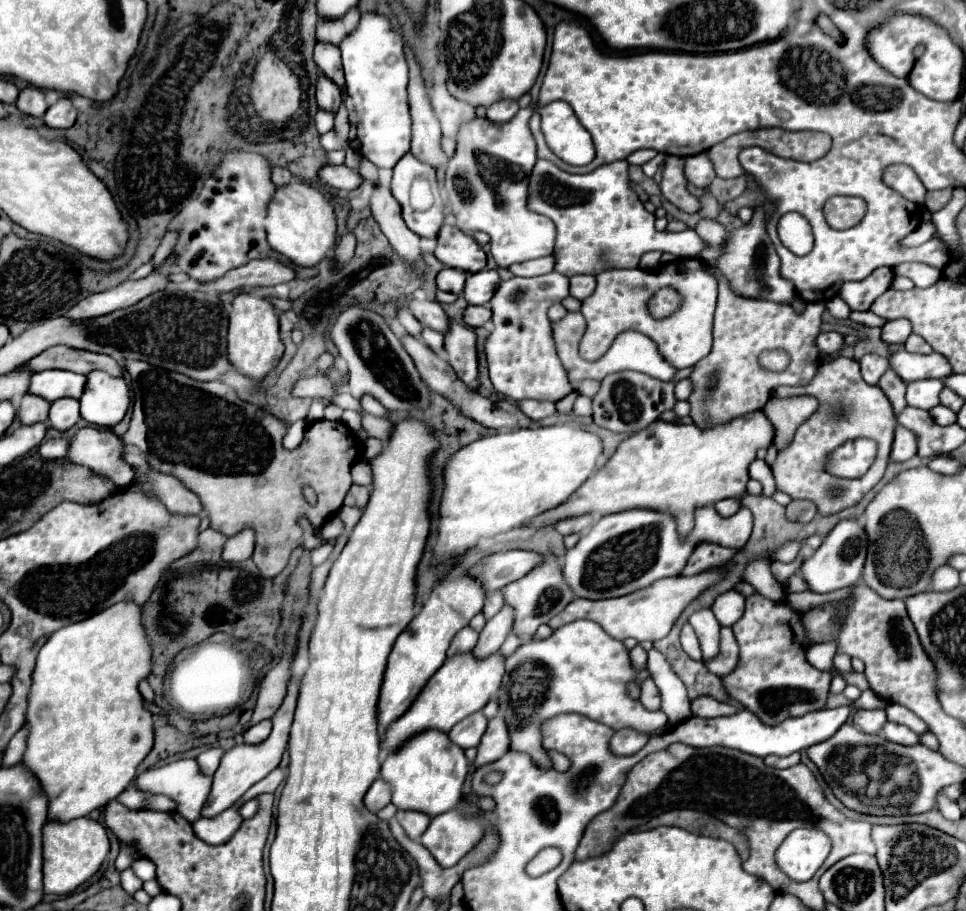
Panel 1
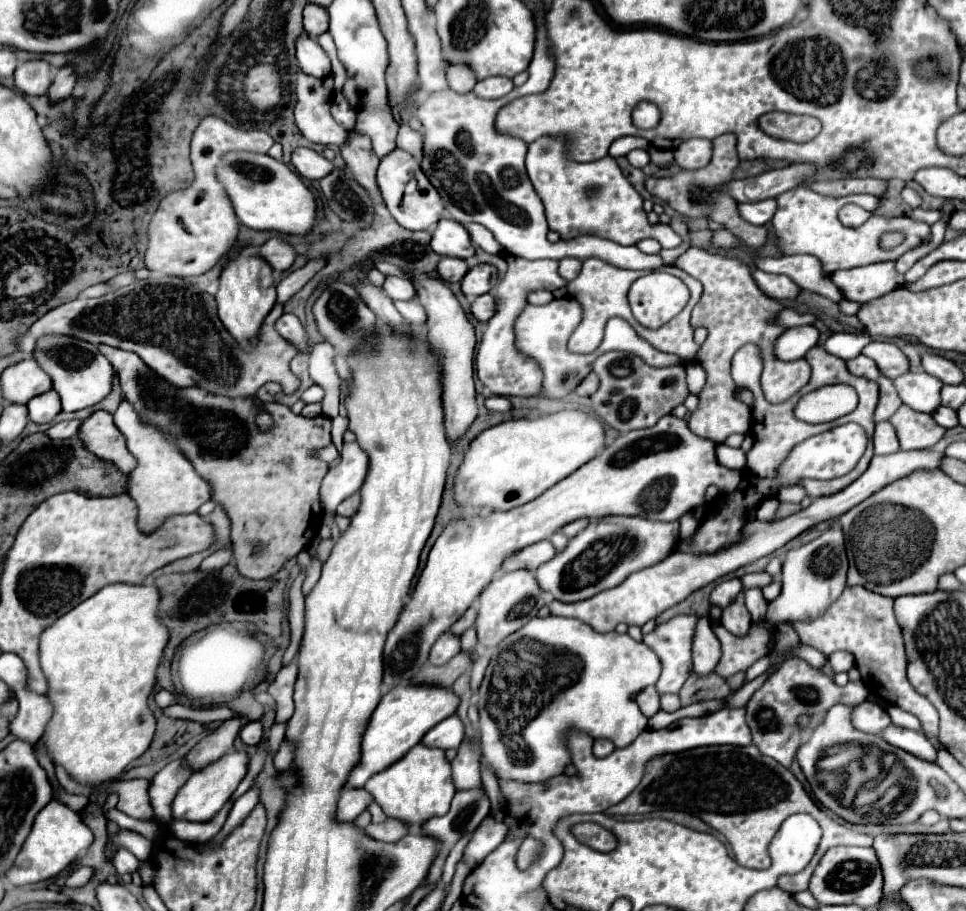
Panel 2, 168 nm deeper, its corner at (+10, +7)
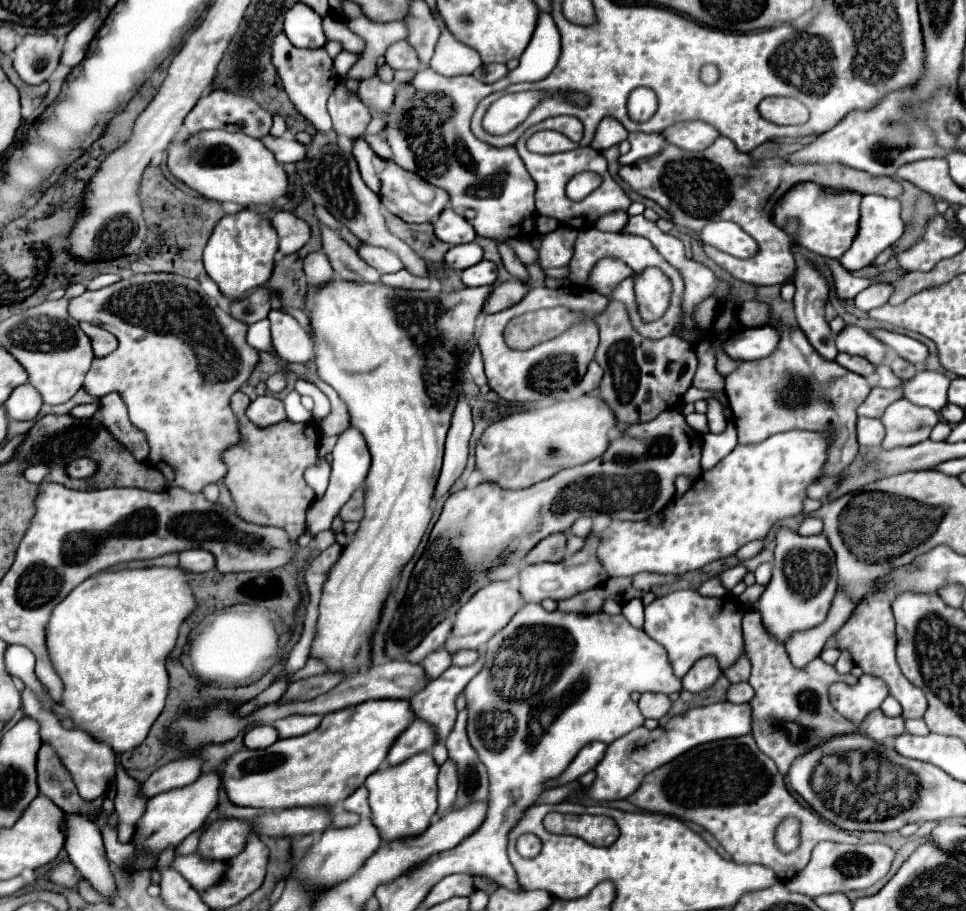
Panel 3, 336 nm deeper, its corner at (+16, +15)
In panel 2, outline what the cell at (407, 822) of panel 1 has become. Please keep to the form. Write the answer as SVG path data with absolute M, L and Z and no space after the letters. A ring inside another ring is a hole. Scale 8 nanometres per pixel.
M386 819L384 823L378 823L378 825L370 823L368 827L364 827L364 833L368 837L376 839L376 841L394 843L394 841L402 839L408 833L408 829L406 829L406 825L402 825L402 821L390 821L390 819Z

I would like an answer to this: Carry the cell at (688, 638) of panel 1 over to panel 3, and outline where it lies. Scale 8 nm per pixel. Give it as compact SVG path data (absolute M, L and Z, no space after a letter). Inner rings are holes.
M674 591L670 595L654 599L646 607L646 623L644 631L658 641L666 651L676 677L684 677L684 673L694 665L696 659L704 655L714 655L720 663L720 669L732 665L740 653L744 651L742 641L742 615L752 605L734 603L732 597L702 597L698 591Z

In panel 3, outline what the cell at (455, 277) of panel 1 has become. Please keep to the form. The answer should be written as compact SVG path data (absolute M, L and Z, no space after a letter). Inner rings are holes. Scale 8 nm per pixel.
M476 243L456 245L456 247L450 247L450 251L446 253L444 261L446 261L446 265L450 269L462 271L462 269L468 269L468 267L476 265L478 261L482 261L482 249Z

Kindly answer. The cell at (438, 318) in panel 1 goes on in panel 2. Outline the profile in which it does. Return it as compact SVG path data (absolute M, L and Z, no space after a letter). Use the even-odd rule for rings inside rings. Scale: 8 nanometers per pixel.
M386 275L386 281L384 281L384 291L386 291L386 295L388 295L392 301L396 301L396 299L408 301L408 299L416 297L416 293L414 293L414 285L412 285L406 277Z

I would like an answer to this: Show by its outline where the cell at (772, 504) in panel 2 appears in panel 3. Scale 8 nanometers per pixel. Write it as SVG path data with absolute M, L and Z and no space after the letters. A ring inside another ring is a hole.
M776 527L776 561L774 573L766 591L756 603L766 629L778 639L786 641L794 631L810 629L826 619L838 587L836 557L824 533L802 537L788 527Z

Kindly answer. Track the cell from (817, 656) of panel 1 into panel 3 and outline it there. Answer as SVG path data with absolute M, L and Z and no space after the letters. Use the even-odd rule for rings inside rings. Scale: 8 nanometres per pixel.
M746 682L739 684L732 683L732 685L728 687L728 693L726 693L726 699L728 699L730 703L748 703L752 697L754 697L754 690L750 684Z

